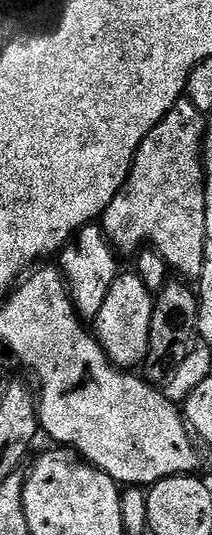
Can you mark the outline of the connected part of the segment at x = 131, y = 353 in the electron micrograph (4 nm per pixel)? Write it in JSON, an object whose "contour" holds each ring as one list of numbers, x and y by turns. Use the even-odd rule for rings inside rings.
{"contour":[[122,271,115,278,103,310,99,310,95,321,95,335,99,346,107,354,110,364,118,370,133,370,144,365,148,354,148,339,151,333,151,318,154,306,154,293,143,286,136,271]]}

